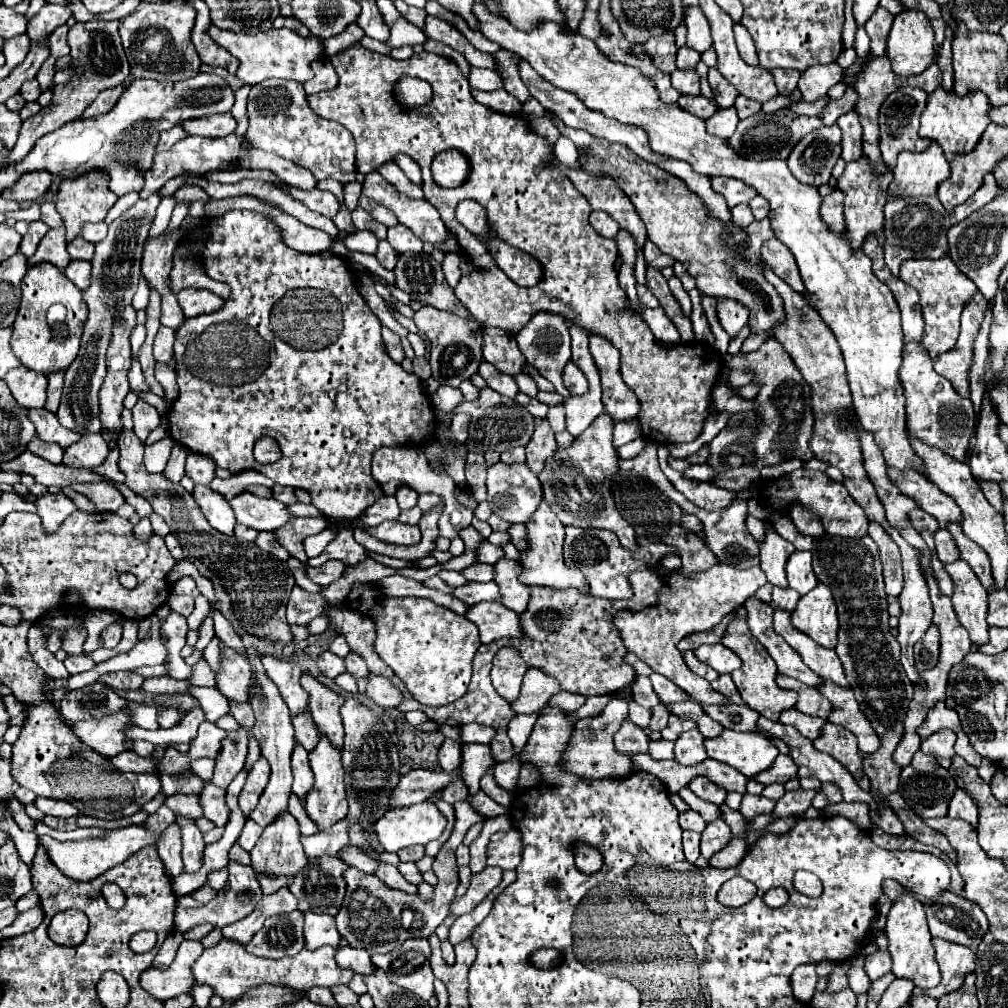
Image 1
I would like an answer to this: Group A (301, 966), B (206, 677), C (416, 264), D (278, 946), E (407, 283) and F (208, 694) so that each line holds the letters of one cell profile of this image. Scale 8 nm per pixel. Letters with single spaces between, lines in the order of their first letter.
A
B
C E
D
F

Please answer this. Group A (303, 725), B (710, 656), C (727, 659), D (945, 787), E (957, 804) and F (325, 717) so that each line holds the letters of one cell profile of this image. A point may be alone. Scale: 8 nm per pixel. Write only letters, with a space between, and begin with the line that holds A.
A
B C
D
E
F

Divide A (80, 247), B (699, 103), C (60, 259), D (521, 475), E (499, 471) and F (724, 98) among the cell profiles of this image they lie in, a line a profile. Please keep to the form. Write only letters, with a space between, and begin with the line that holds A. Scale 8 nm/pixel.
A
B
C
D E
F

